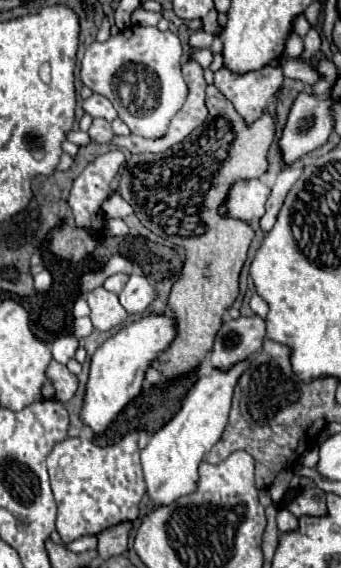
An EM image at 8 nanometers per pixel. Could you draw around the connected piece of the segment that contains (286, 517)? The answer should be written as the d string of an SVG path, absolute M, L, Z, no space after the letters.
M281 508L281 510L277 512L277 526L279 526L279 532L281 532L281 534L291 532L291 530L297 530L297 518L295 518L289 510Z

